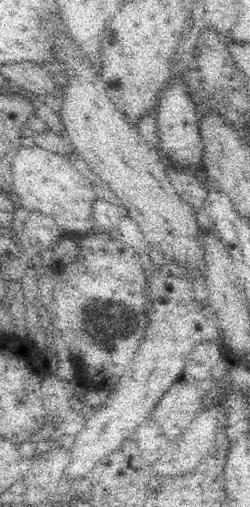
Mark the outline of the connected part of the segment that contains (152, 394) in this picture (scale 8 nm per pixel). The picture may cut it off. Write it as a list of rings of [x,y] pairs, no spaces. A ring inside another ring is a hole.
[[[176,263],[156,267],[154,275],[147,281],[146,289],[149,320],[145,336],[111,397],[88,418],[84,429],[74,437],[70,449],[71,461],[66,467],[66,479],[67,475],[70,479],[86,477],[86,473],[98,461],[116,451],[123,441],[132,437],[130,435],[136,431],[136,427],[150,417],[162,395],[176,383],[176,369],[184,369],[184,365],[178,365],[184,361],[170,357],[186,357],[198,342],[221,342],[222,326],[217,315],[208,305],[195,298],[196,286],[188,279],[186,271]]]

